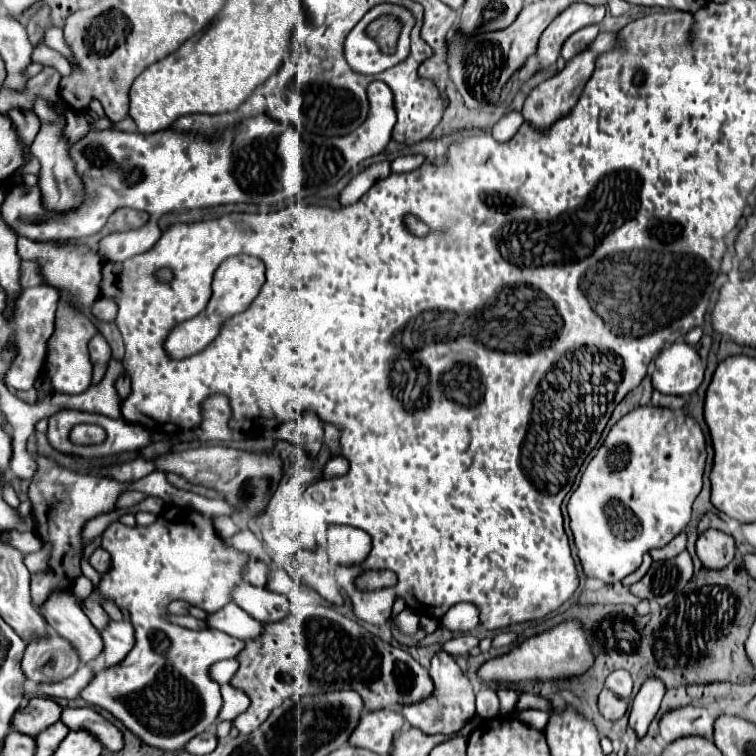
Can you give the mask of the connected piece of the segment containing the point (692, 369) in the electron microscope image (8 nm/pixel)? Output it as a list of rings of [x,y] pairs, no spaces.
[[[674,342],[664,348],[654,360],[652,386],[660,394],[688,396],[704,380],[704,366],[700,356],[686,342]]]

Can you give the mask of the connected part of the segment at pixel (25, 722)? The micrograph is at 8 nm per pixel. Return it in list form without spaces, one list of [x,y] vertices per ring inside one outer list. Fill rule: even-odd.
[[[30,698],[24,702],[24,706],[14,714],[14,728],[18,732],[34,736],[46,730],[46,726],[52,726],[60,720],[62,706],[56,704],[52,698]]]

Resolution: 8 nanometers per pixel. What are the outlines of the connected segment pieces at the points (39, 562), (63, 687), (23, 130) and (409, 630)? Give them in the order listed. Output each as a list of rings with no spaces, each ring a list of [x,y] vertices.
[[[46,545],[39,554],[26,554],[24,556],[24,563],[31,574],[36,574],[46,570],[50,555],[51,546]]]
[[[82,664],[70,678],[64,678],[62,682],[54,682],[54,684],[42,684],[42,686],[36,686],[36,688],[42,694],[52,696],[52,698],[78,698],[78,692],[88,684],[92,674],[94,674],[92,666]]]
[[[10,110],[8,116],[10,116],[10,120],[14,122],[16,132],[18,132],[18,136],[20,136],[20,140],[24,142],[24,148],[26,148],[26,152],[28,152],[28,148],[30,148],[34,136],[36,136],[38,130],[40,130],[40,120],[38,120],[38,116],[36,116],[32,110]]]
[[[404,608],[396,618],[396,624],[398,628],[404,632],[404,634],[414,634],[416,628],[418,628],[418,614],[410,608]]]

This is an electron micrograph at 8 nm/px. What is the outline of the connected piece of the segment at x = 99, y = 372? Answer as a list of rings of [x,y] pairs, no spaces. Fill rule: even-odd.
[[[96,334],[90,344],[90,356],[92,356],[92,364],[94,364],[94,384],[100,382],[106,374],[106,368],[108,368],[108,362],[112,360],[112,350],[106,342],[106,338],[102,334]]]

